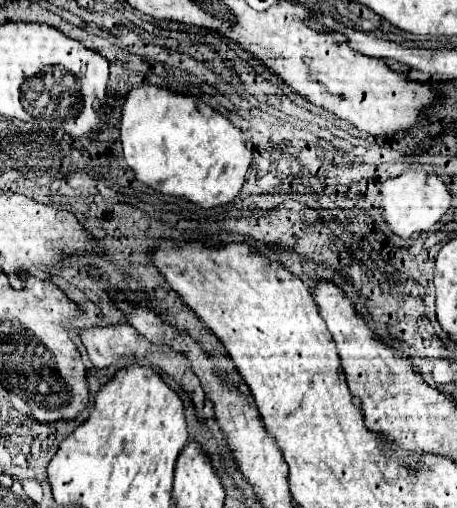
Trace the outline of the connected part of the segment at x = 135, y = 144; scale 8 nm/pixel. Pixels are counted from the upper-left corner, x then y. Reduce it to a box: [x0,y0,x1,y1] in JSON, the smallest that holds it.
[120,82,252,208]

